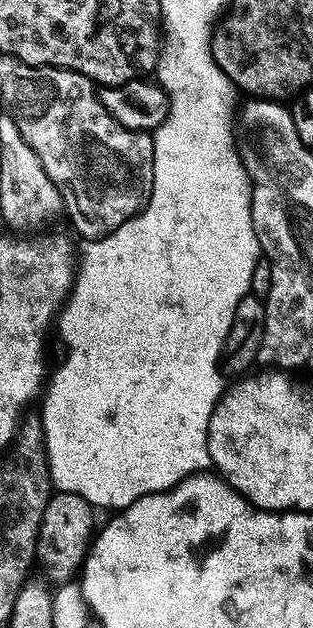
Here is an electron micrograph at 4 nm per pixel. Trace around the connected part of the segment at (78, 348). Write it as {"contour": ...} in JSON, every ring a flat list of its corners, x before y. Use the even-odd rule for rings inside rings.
{"contour":[[221,71,221,79,217,79,217,83,205,83,205,87,201,87,201,103,197,103,197,107,193,107,193,103,189,103,189,107,173,107,168,101,167,112,173,115,173,155,165,155,165,163,153,164,153,188,149,194,149,201,145,204,143,210,134,215,132,219,128,219,123,225,119,225,110,235,104,235,102,239,90,239,82,242,81,247,81,264,78,262,75,267,75,278,73,280,71,290,67,298,64,300,63,306,59,311,59,323,61,319,61,335,65,338,65,343,70,347,69,356,65,359,65,364,58,369,53,375,53,380,48,380,47,386,44,388,45,404,39,408,41,416,41,428,45,430,45,456,49,459,49,477,52,486,58,492,67,494,77,494,81,498,85,498,92,508,100,509,100,507,117,507,113,509,124,509,132,506,136,499,141,499,144,495,155,495,159,491,168,491,176,483,184,483,189,476,194,473,201,473,210,466,209,462,209,418,215,409,217,400,223,394,223,378,218,367,218,360,222,355,222,348,225,340,229,337,229,328,233,324,235,317,235,306,238,305,242,297,250,292,251,274,254,273,255,265,260,262,261,254,258,245,257,234,254,231,254,225,251,221,251,205,250,197,252,195,252,183,249,175,246,173,242,152,237,151,235,145,235,135,233,133,233,101,236,97,235,88,226,74]]}

